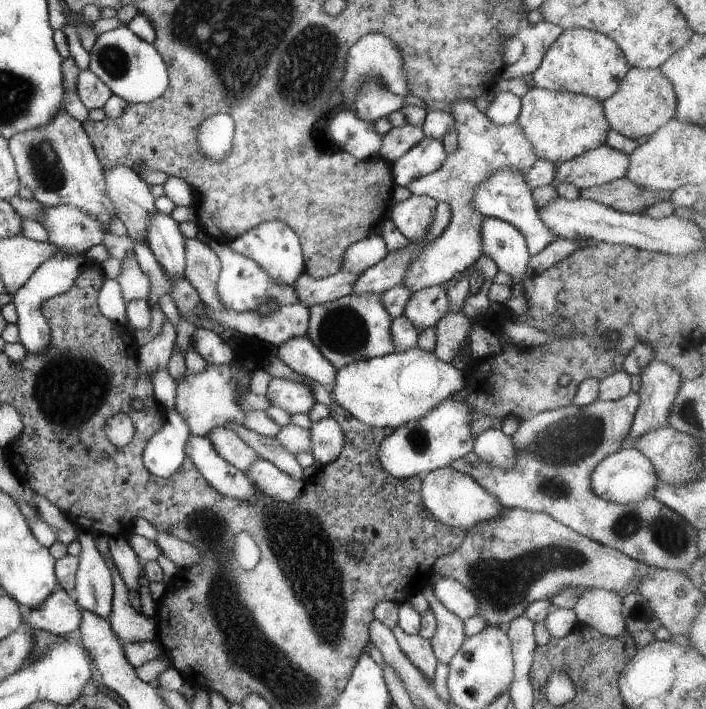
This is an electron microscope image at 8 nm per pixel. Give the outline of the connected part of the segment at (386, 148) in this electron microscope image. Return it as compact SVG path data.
M407 123L400 127L392 127L382 136L377 157L383 158L390 164L411 150L423 138L423 133L421 133L419 126L411 126Z

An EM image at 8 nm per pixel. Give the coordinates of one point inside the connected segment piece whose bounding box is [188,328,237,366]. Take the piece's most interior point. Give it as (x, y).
(209, 346)

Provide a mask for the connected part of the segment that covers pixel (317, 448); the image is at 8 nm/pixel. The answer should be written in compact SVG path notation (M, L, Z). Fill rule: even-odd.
M331 417L311 424L309 427L310 452L313 455L316 467L322 468L335 460L343 446L343 434L339 424Z

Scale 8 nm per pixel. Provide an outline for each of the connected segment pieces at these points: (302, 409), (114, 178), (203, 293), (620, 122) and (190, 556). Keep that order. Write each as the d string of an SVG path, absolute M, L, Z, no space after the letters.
M272 378L265 393L271 406L285 410L287 414L307 413L315 403L309 384L285 378Z
M115 166L103 171L105 194L113 206L113 212L123 226L127 236L145 241L145 226L149 212L155 212L154 196L150 186L126 166Z
M184 238L185 279L195 288L199 299L211 310L225 310L217 298L217 278L221 272L219 257L206 244L193 238Z
M629 67L619 83L615 94L601 101L603 116L610 130L619 132L625 138L634 139L639 136L649 136L660 126L675 116L677 98L671 81L657 69L640 69Z
M157 531L154 542L159 547L160 554L165 555L179 570L190 567L197 560L202 560L202 550L188 541L182 541L167 534L167 532Z

